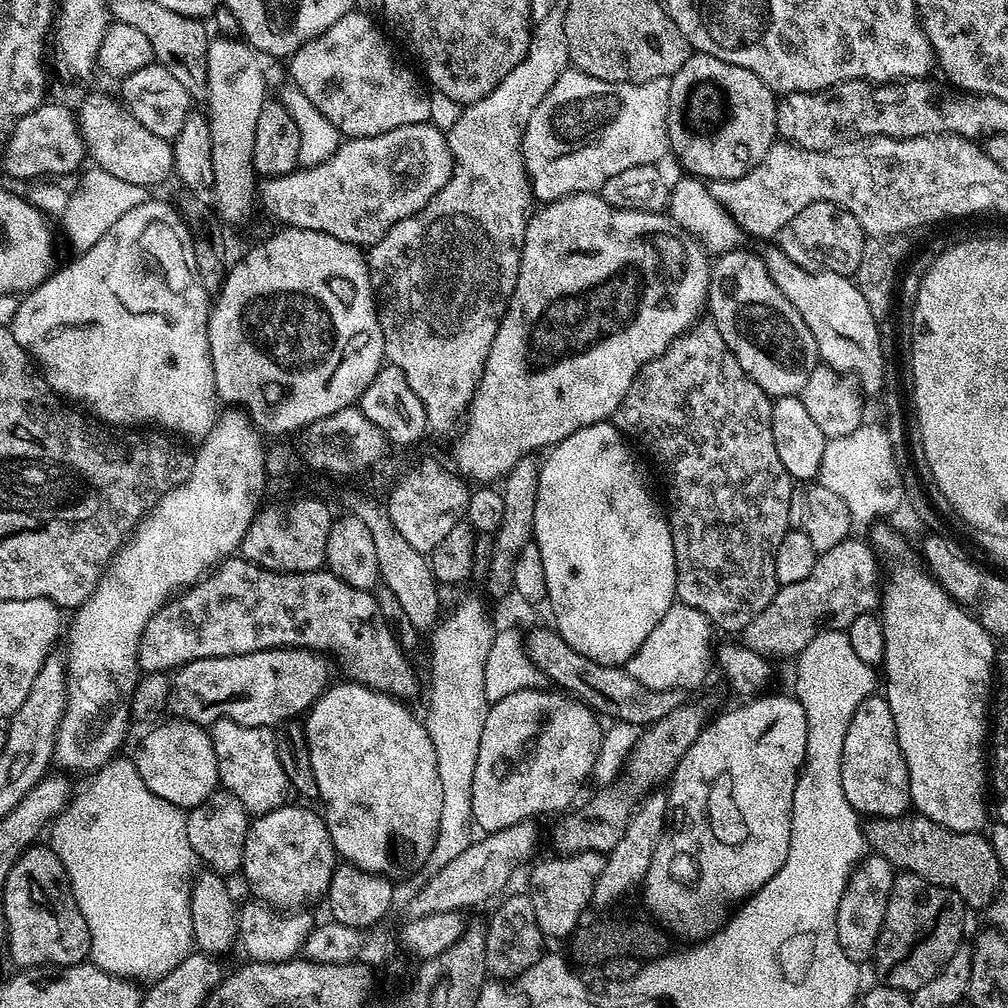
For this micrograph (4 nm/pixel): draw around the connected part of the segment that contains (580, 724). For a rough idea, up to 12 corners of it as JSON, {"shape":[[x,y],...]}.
{"shape":[[518,690],[488,709],[472,798],[481,833],[571,809],[597,713]]}

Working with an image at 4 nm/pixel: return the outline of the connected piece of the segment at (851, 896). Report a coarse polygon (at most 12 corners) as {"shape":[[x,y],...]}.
{"shape":[[865,855],[838,902],[838,938],[846,958],[876,951],[892,863]]}

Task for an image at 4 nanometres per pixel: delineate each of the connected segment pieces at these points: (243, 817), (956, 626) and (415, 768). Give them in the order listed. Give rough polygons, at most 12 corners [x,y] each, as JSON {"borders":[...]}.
{"borders":[[[217,790],[187,809],[197,861],[225,878],[244,867],[250,813]],[[887,565],[882,684],[912,808],[980,832],[998,648]],[[347,683],[303,721],[337,857],[389,878],[438,838],[434,745]]]}

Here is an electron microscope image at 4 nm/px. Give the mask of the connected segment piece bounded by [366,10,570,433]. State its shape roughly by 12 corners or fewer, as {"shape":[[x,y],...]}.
{"shape":[[564,14],[446,135],[450,182],[367,249],[383,359],[463,421],[514,286],[520,143]]}

